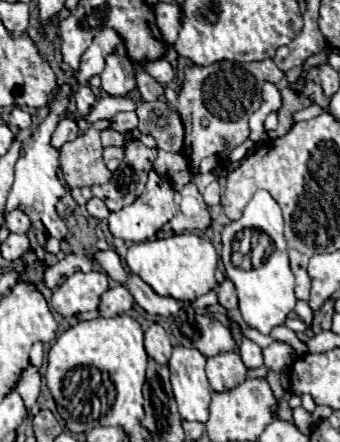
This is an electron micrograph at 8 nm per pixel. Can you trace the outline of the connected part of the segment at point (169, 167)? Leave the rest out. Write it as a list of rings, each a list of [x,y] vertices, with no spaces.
[[[158,151],[158,157],[154,161],[154,171],[164,177],[172,177],[178,171],[184,171],[188,167],[186,157],[182,153],[168,153],[168,151]]]

